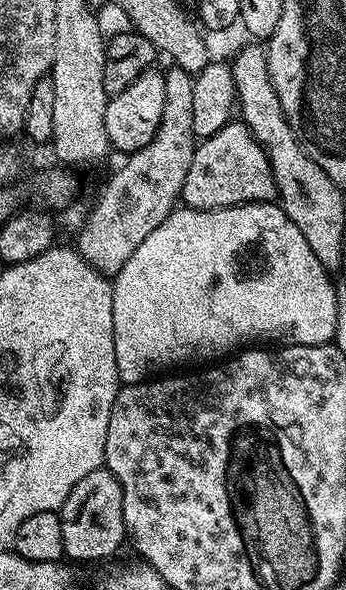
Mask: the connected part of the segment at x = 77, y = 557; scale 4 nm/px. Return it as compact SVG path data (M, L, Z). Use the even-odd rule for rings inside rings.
M105 468L88 472L64 500L60 511L60 532L64 532L64 555L71 563L98 562L110 558L128 535L124 524L124 496L116 476ZM74 561L74 562L73 562Z

